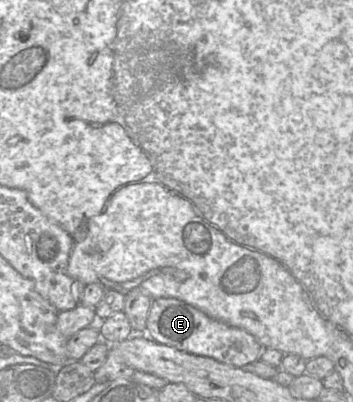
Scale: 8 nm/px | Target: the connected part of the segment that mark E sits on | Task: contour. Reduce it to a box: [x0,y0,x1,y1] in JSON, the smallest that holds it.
[146,297,264,367]

